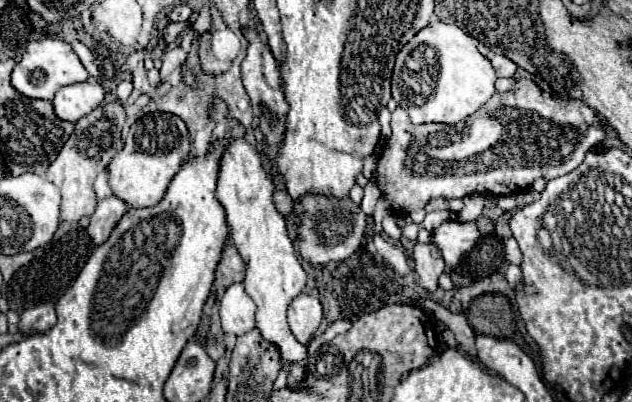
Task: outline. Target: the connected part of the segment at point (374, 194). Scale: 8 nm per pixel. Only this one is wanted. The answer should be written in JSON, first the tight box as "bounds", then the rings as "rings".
{"bounds":[362,181,380,217],"rings":[[[370,181],[370,183],[364,187],[364,199],[362,199],[362,211],[364,211],[368,217],[372,217],[374,205],[376,205],[378,199],[380,199],[380,189],[378,189],[378,185],[376,185],[374,181]]]}

